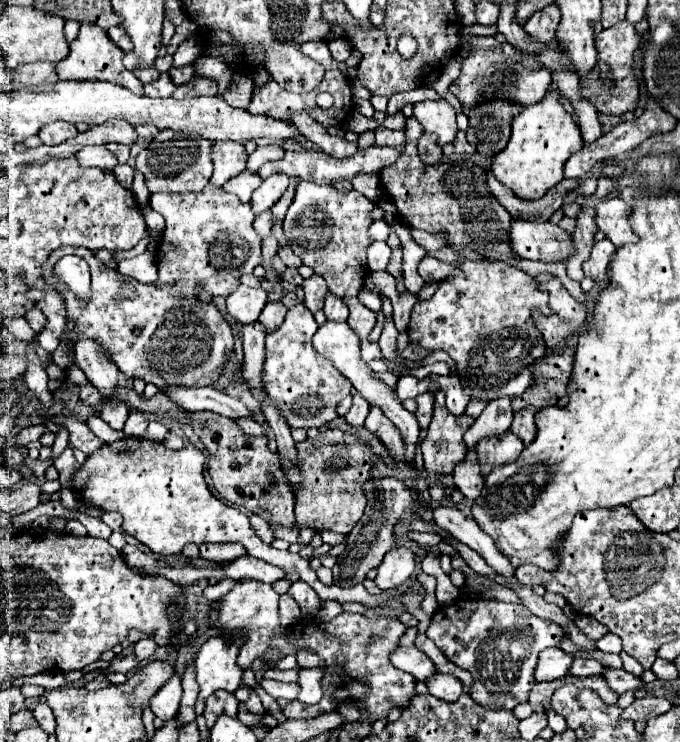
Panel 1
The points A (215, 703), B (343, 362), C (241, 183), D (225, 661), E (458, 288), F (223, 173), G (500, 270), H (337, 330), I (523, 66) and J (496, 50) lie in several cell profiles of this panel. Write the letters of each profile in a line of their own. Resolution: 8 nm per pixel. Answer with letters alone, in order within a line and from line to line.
A
B H
C
D
E G
F
I J

